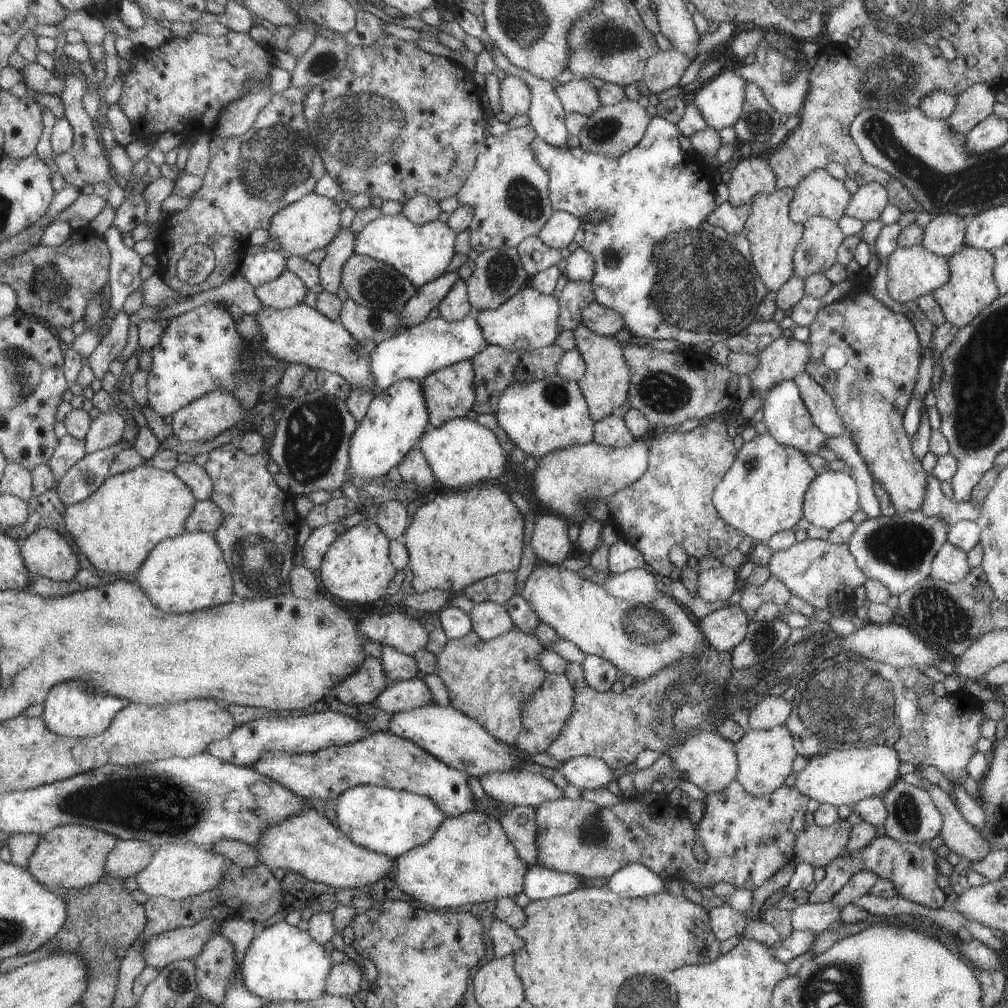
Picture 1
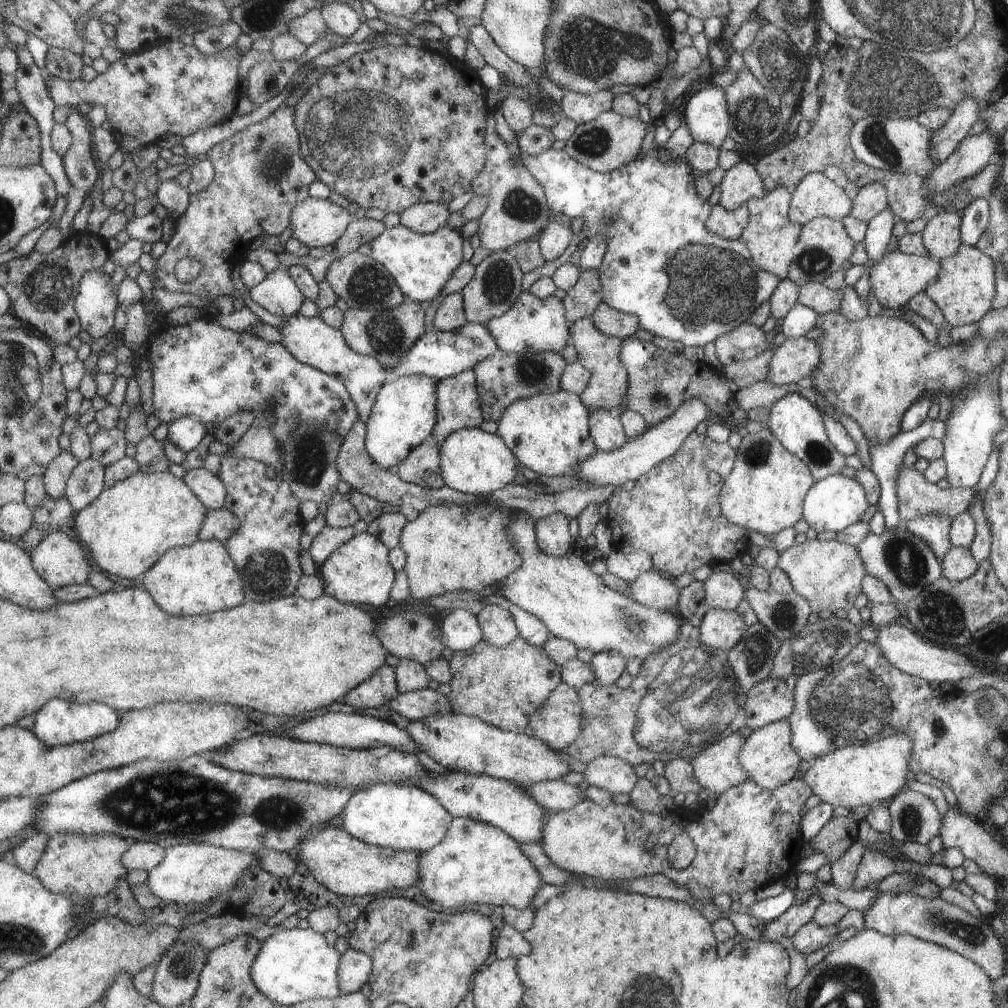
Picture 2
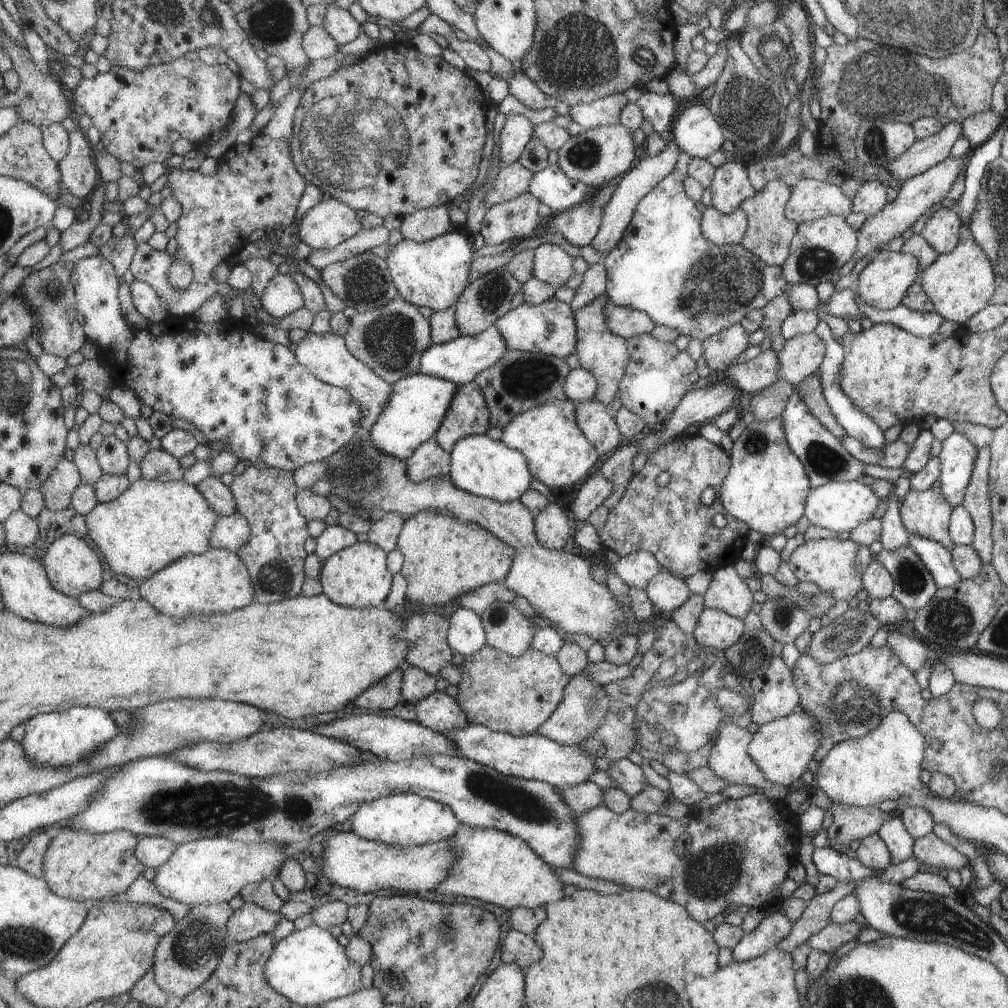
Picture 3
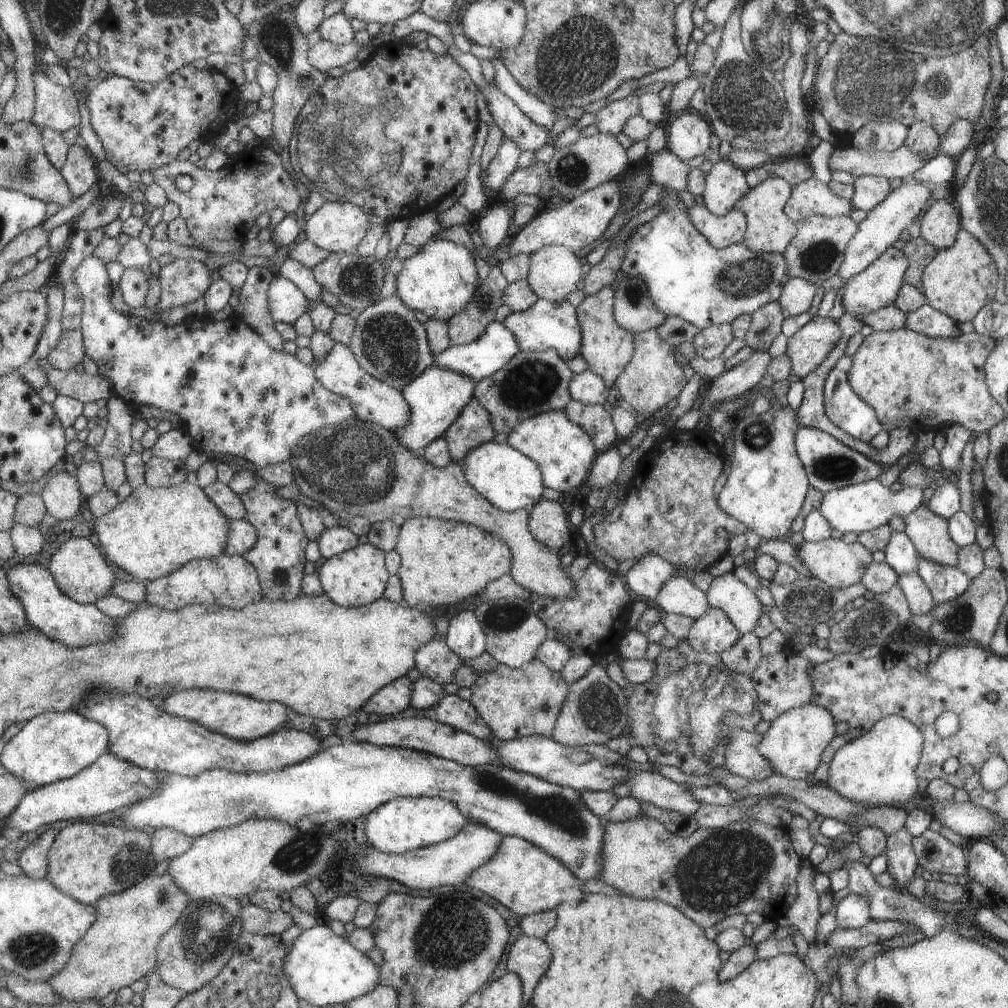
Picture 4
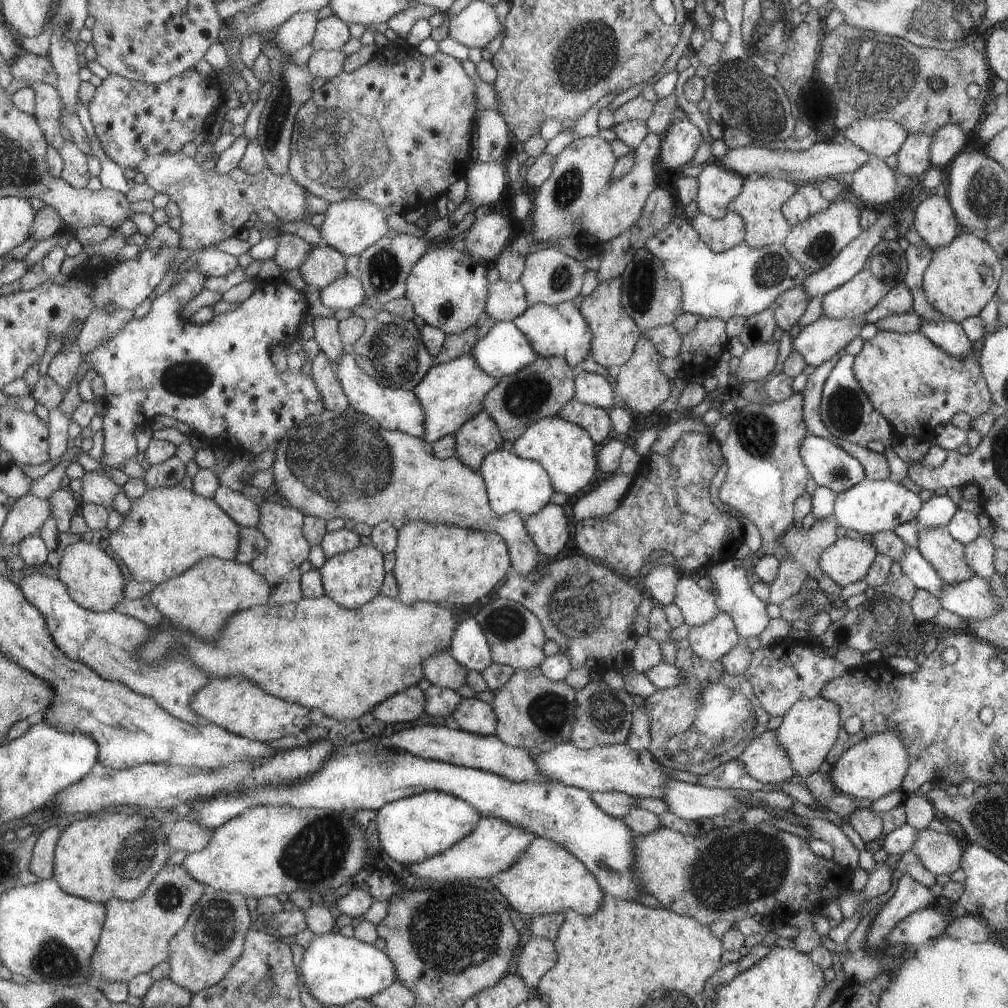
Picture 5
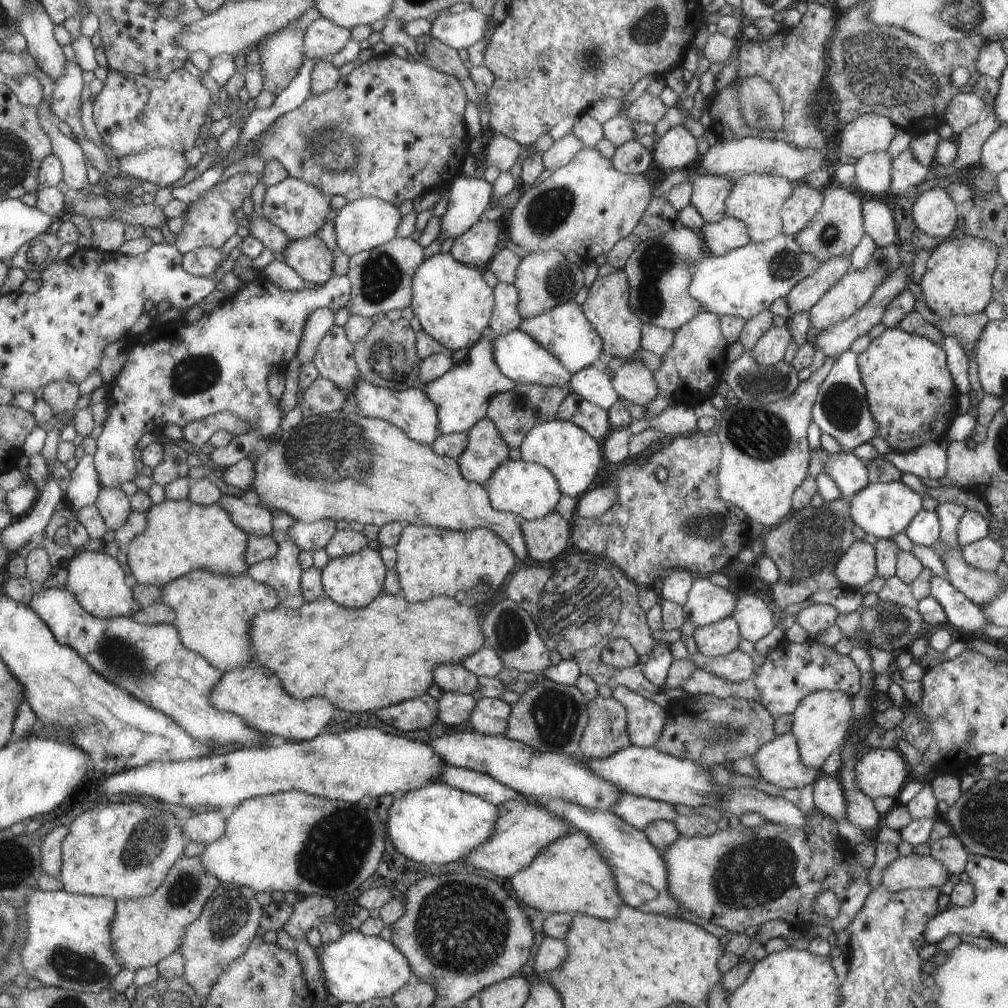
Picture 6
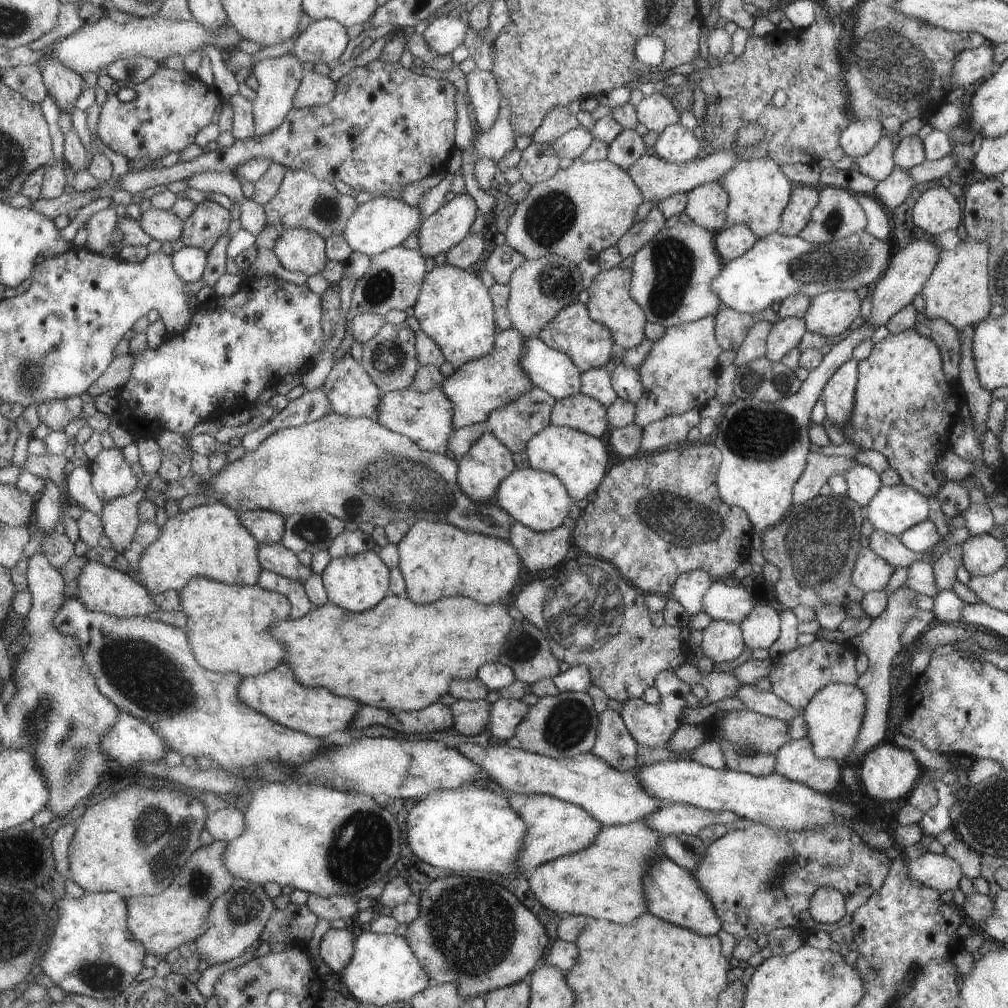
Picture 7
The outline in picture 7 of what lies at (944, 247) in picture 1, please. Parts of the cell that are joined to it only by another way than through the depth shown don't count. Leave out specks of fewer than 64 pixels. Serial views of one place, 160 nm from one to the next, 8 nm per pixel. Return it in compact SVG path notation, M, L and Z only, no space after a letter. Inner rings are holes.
M943 184L933 186L918 196L911 212L913 224L933 236L943 230L956 229L961 220L957 200Z

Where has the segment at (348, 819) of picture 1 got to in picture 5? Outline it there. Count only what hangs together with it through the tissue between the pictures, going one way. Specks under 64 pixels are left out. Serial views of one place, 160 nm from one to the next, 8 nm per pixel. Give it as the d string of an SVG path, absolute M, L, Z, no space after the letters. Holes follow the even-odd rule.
M423 791L384 804L377 811L381 848L399 864L415 864L447 850L479 822L481 816L466 800L439 791Z

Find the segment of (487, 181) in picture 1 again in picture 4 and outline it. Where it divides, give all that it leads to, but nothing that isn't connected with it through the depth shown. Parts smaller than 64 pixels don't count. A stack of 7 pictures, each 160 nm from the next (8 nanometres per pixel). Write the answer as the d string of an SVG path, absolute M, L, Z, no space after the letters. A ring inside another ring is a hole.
M494 200L490 202L485 214L477 220L476 232L482 246L496 250L507 234L507 224L509 224L509 210L497 206Z

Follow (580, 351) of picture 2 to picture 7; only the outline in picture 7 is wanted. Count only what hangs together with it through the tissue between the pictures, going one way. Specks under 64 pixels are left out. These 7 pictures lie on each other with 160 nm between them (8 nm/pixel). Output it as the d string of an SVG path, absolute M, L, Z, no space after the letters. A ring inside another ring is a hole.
M616 265L608 270L600 270L586 289L588 315L610 330L619 349L637 346L644 338L644 326L647 323L643 309L632 299L631 282L632 269Z

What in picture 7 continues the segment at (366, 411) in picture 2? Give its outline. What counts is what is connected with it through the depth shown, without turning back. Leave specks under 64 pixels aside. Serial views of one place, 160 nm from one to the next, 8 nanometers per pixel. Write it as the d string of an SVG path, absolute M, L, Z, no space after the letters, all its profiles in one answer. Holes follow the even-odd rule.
M441 387L420 393L411 389L401 389L381 393L378 400L377 421L391 432L409 437L426 451L450 456L448 438L456 430L452 423L452 403L444 395Z

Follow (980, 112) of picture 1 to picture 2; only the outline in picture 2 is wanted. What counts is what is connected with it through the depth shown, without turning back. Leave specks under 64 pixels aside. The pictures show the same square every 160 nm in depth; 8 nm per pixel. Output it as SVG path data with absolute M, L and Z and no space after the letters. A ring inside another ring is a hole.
M963 99L957 103L945 124L932 132L931 152L937 163L943 162L956 150L967 130L978 120L979 112L979 105L973 99Z

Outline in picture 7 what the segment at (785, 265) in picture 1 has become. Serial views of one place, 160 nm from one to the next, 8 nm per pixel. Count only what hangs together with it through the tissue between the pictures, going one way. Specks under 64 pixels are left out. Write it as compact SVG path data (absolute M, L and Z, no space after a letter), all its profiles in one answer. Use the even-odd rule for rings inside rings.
M769 157L740 160L719 179L728 193L727 226L746 224L759 238L771 235L781 226L781 213L791 198L791 181Z

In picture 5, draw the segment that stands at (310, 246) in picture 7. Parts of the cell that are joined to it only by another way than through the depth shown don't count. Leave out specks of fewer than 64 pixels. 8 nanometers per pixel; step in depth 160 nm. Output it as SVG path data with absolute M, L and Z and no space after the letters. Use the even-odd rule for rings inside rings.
M315 245L311 254L300 266L303 278L317 289L323 289L345 274L343 268L343 254L339 254L337 249L333 250L329 245L321 247Z

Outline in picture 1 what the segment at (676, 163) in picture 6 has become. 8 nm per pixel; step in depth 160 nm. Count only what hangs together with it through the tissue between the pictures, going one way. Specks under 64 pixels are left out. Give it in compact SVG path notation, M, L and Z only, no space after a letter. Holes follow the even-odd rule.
M721 70L708 80L693 96L693 104L700 112L701 118L710 129L719 132L725 126L733 126L740 116L744 102L745 80L733 70Z

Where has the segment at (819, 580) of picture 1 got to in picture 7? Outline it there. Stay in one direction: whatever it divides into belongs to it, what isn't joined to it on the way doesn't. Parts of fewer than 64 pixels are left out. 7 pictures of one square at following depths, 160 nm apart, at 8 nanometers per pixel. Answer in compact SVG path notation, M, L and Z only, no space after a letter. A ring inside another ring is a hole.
M861 547L860 555L857 556L855 567L852 570L852 583L864 593L872 590L881 590L887 584L892 565L885 559L877 556L869 547Z

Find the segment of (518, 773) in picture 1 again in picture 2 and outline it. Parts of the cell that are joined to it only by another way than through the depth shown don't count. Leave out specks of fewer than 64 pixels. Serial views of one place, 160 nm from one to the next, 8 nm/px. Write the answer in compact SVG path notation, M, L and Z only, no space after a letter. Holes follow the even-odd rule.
M560 778L541 781L524 788L524 790L546 810L547 814L569 810L584 798L583 792L575 785L565 783Z

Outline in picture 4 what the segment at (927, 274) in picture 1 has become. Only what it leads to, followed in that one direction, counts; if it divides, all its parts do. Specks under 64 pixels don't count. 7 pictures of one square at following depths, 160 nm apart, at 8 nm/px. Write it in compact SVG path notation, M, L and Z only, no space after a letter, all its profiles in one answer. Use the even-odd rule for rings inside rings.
M887 248L868 268L848 279L841 296L844 313L853 316L868 315L894 303L900 289L904 286L904 273L908 270L908 260L900 250Z

